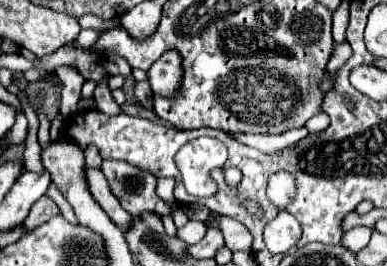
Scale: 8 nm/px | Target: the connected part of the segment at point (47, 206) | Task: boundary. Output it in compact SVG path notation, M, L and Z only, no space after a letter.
M42 196L42 198L32 206L32 210L30 210L26 222L22 224L22 228L24 228L26 232L30 232L30 230L34 230L36 226L40 226L40 222L50 220L54 214L60 214L58 206L56 206L48 196Z

